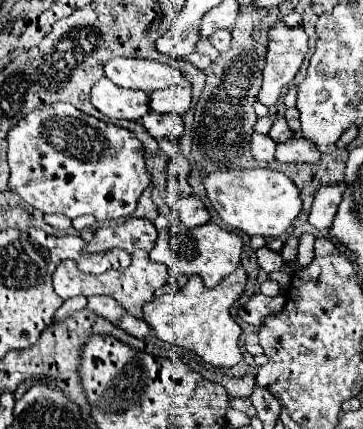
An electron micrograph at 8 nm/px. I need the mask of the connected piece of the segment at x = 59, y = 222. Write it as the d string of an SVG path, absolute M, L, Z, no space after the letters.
M45 214L45 222L55 228L61 228L61 230L71 228L71 218L67 218L65 214Z

